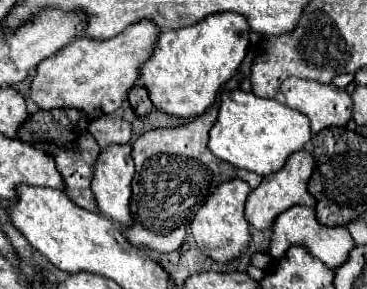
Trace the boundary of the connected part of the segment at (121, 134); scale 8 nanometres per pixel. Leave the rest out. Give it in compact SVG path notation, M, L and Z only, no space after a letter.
M103 116L99 120L93 120L89 124L89 134L97 140L97 144L105 150L107 146L113 144L123 144L129 142L131 136L131 124L123 118L113 118L113 116Z

